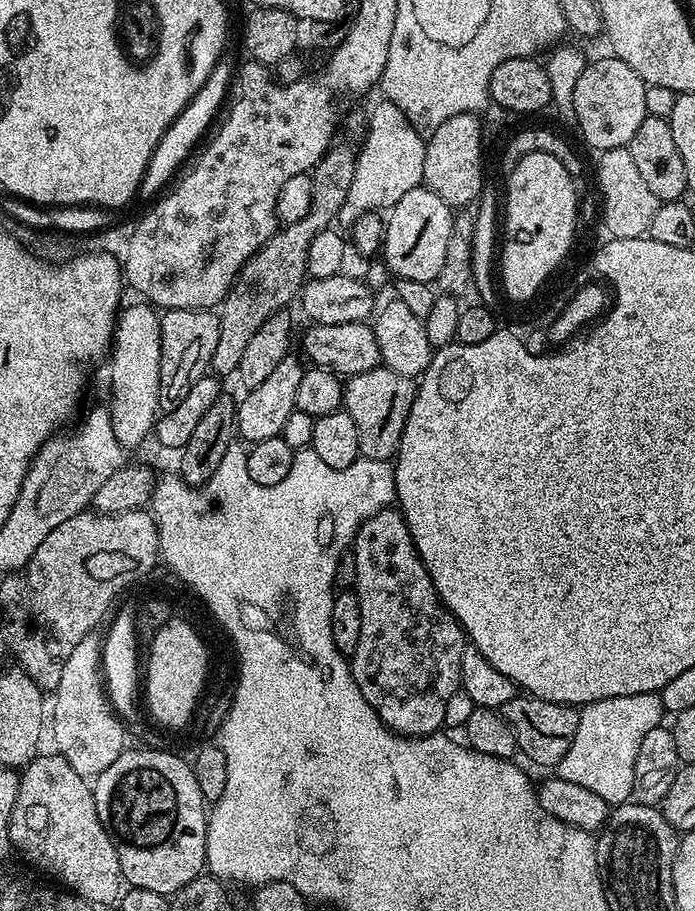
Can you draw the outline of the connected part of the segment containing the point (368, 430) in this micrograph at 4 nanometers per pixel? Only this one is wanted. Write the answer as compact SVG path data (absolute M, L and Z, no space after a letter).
M383 366L366 370L366 374L354 374L343 381L343 411L354 418L358 426L360 455L371 460L392 460L400 446L402 430L410 414L410 406L416 397L417 381Z

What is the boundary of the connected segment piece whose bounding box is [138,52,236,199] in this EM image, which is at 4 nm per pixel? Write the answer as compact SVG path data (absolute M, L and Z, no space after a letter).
M225 52L220 56L220 60L215 64L214 70L210 72L210 77L199 88L197 94L182 110L182 113L175 119L175 122L167 128L166 134L159 140L155 147L154 154L144 171L143 182L140 184L139 197L153 199L164 189L164 185L174 174L176 168L187 158L192 148L198 140L205 134L206 130L213 127L213 120L220 109L223 109L231 91L236 74L236 61L230 52Z

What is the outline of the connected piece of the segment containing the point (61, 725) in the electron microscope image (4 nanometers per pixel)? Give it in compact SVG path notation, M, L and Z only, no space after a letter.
M93 634L82 638L66 666L62 666L62 678L58 678L55 693L55 711L53 736L57 743L56 752L78 770L85 778L101 776L122 753L126 751L124 729L120 716L112 709L112 704L105 691L104 674L101 671L101 645L99 635Z

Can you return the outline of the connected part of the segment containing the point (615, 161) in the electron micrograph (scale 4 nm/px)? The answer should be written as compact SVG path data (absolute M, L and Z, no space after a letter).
M605 148L599 153L600 161L596 164L596 184L600 187L600 196L604 199L604 224L608 227L607 235L613 240L622 238L647 237L650 221L662 202L650 190L643 180L630 150L622 148Z

